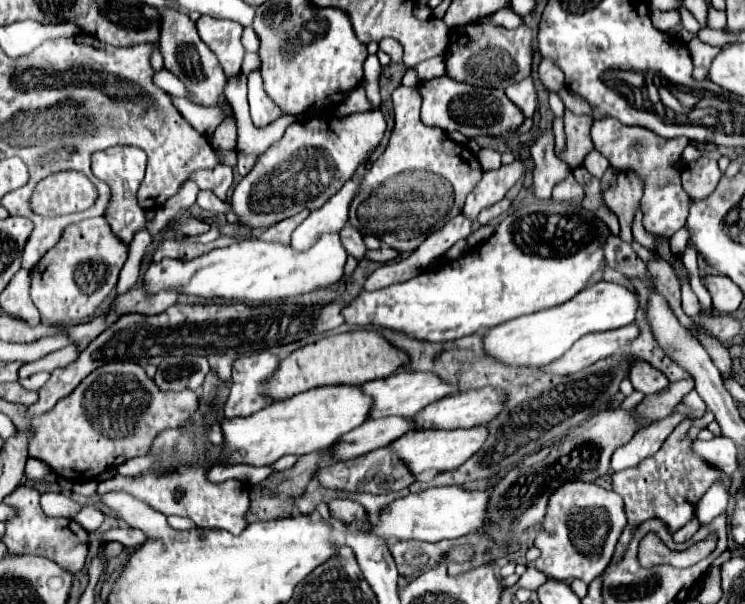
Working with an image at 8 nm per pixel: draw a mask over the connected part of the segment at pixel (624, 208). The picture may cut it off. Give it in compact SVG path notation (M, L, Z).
M619 172L617 186L615 188L607 186L603 190L603 200L617 214L619 224L621 224L619 236L625 242L635 240L633 232L631 232L631 224L633 224L635 208L639 206L639 200L641 200L641 190L643 190L643 184L641 184L641 180L637 180L637 176L633 172Z

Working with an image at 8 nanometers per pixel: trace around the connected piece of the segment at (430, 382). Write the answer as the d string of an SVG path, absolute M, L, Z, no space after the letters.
M393 372L387 378L381 380L371 380L365 382L361 386L361 390L371 396L371 408L369 408L369 420L373 418L383 418L383 416L405 416L405 418L413 418L419 410L423 410L427 404L449 396L453 392L457 392L457 388L449 388L449 384L445 384L443 380L437 380L437 376L433 376L431 372Z

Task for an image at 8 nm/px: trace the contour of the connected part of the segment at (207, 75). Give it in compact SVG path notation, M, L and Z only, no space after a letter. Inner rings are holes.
M161 8L161 36L159 36L159 48L165 60L165 68L175 74L187 88L189 100L199 106L219 106L223 108L225 118L233 118L233 110L229 102L225 100L223 88L227 84L227 76L223 68L219 66L215 54L209 50L209 46L199 38L195 22L189 18L189 14L173 10L173 8Z

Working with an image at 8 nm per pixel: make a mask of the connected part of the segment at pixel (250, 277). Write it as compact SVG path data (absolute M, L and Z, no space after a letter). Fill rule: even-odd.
M323 234L317 246L309 252L293 252L289 246L269 244L251 238L235 242L227 248L215 248L193 260L163 258L161 262L153 262L143 276L143 288L151 296L161 290L175 288L177 294L197 296L205 302L225 300L241 302L247 306L259 306L305 294L319 286L329 286L341 280L345 260L347 252L339 240L339 234Z

